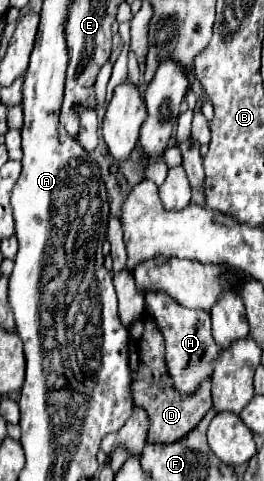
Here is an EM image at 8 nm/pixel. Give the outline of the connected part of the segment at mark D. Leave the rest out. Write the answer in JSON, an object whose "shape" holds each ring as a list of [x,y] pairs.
{"shape":[[[142,315],[142,321],[138,321],[132,327],[132,333],[130,333],[130,371],[132,371],[132,403],[142,407],[150,417],[148,443],[172,443],[180,439],[184,433],[192,431],[200,423],[200,419],[206,415],[206,411],[212,407],[208,379],[204,379],[204,383],[200,385],[200,389],[196,389],[194,395],[184,397],[172,391],[172,383],[168,381],[166,369],[164,369],[164,341],[160,341],[160,333],[156,333],[156,325],[152,325],[152,321],[148,321],[148,317],[144,315]]]}

